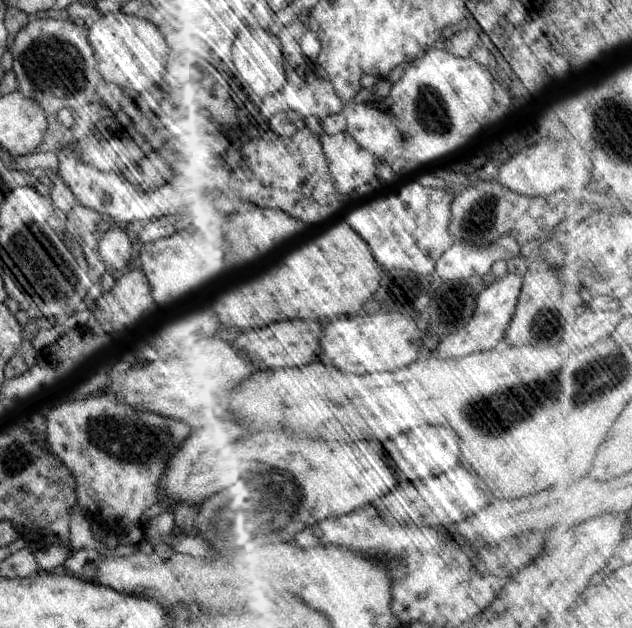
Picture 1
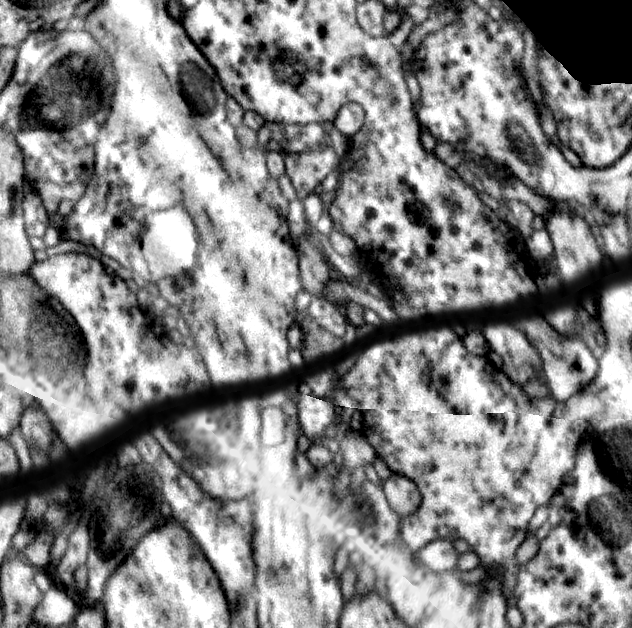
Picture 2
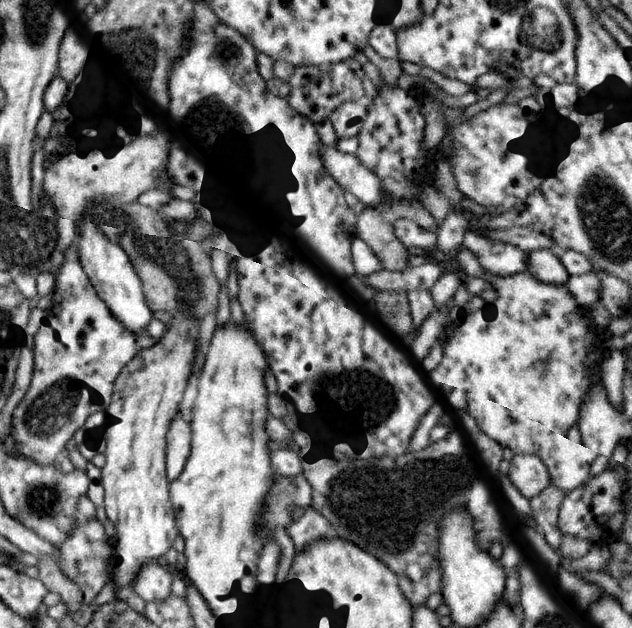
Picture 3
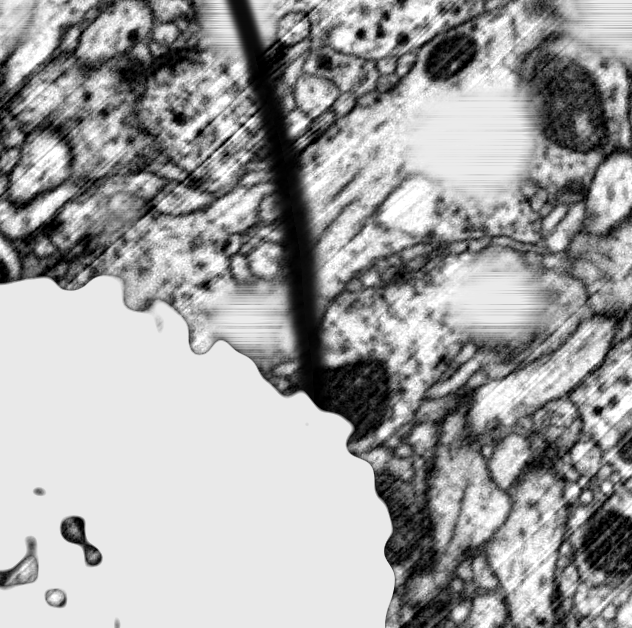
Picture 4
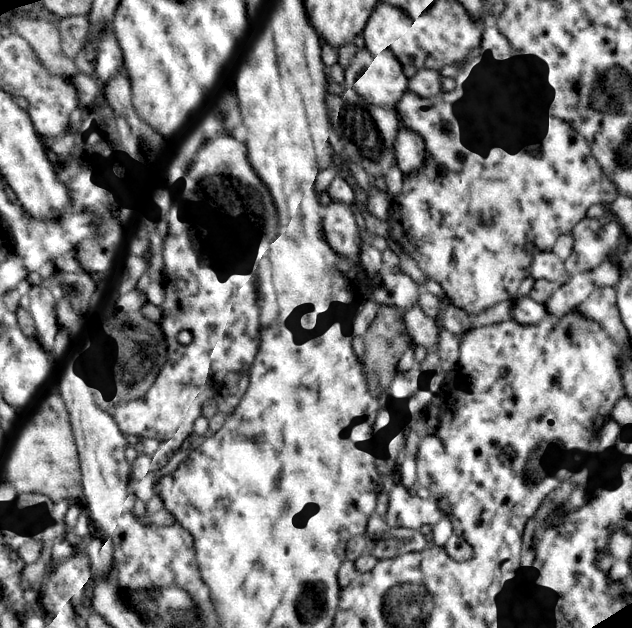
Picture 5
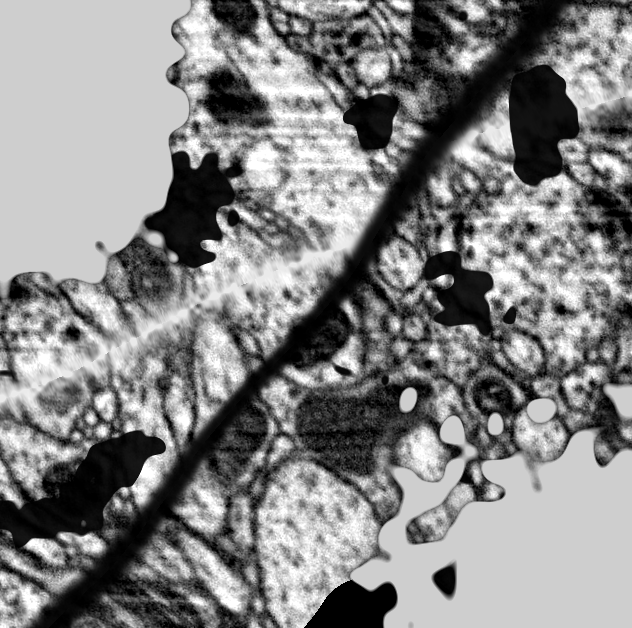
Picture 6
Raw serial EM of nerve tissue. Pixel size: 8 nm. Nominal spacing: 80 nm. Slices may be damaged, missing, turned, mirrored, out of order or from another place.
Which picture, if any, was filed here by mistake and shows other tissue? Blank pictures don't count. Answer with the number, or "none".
1

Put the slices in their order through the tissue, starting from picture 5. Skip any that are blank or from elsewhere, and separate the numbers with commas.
5, 2, 4, 6, 3

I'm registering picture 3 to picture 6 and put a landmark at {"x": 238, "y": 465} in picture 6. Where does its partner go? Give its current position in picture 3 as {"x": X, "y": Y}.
{"x": 263, "y": 534}

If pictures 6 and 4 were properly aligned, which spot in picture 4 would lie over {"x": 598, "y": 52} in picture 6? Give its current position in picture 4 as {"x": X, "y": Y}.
{"x": 83, "y": 94}

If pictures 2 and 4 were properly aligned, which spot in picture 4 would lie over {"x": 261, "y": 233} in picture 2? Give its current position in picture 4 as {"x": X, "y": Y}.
{"x": 331, "y": 165}

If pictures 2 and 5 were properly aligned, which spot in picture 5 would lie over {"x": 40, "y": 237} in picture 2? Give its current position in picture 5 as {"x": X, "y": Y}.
{"x": 143, "y": 451}

